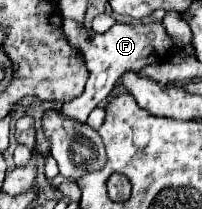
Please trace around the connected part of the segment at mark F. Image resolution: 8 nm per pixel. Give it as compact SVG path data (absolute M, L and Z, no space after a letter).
M65 18L61 28L63 28L63 36L67 38L69 46L75 48L83 56L85 66L91 74L89 80L87 80L85 92L79 98L71 100L69 104L61 106L61 114L65 118L73 120L73 122L79 122L79 124L87 122L87 116L91 114L91 110L97 108L111 94L113 86L119 82L119 78L125 72L139 72L143 66L151 64L153 58L155 60L165 58L167 50L173 48L173 42L171 42L171 38L165 32L161 22L149 22L149 24L121 24L121 22L115 22L109 32L95 34L87 26Z

